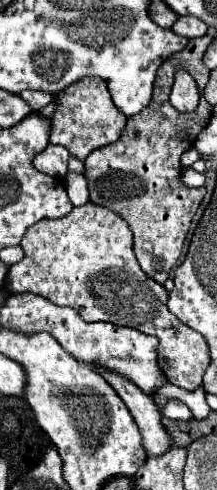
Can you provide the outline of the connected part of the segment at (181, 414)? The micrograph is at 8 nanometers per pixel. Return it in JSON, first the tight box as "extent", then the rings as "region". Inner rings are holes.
{"extent":[159,400,191,420],"region":[[[167,400],[159,408],[159,412],[161,412],[161,416],[173,418],[173,420],[189,420],[191,418],[191,410],[181,400]]]}

